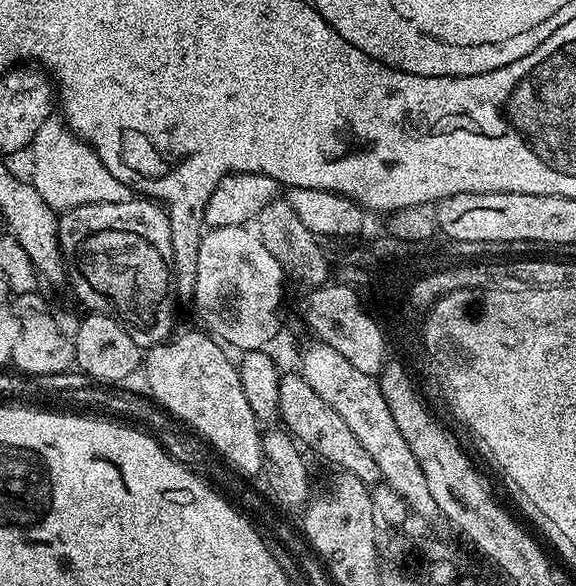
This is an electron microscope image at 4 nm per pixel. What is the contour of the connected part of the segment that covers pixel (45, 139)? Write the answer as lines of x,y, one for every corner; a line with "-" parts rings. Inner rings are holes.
59,117
48,118
46,124
38,128
31,148
35,159
32,186
54,211
63,212
75,206
103,202
118,204
130,196
128,186
115,178
110,168
106,168
106,164
96,155
95,148
76,137

